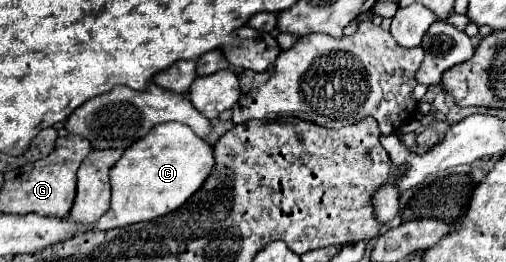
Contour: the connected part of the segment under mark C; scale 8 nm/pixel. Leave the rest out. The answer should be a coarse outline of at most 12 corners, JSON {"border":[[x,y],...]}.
{"border":[[159,124],[111,168],[93,228],[177,210],[213,170],[189,126]]}

